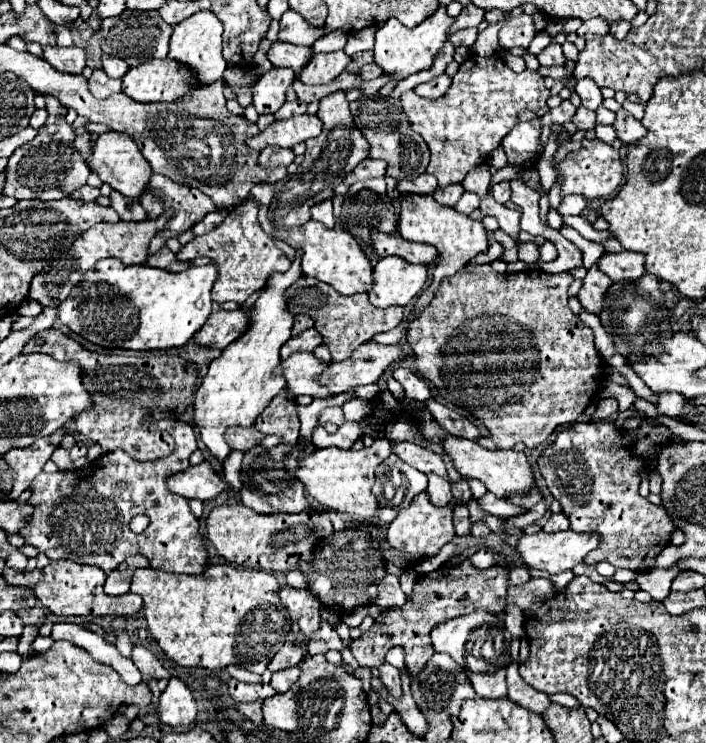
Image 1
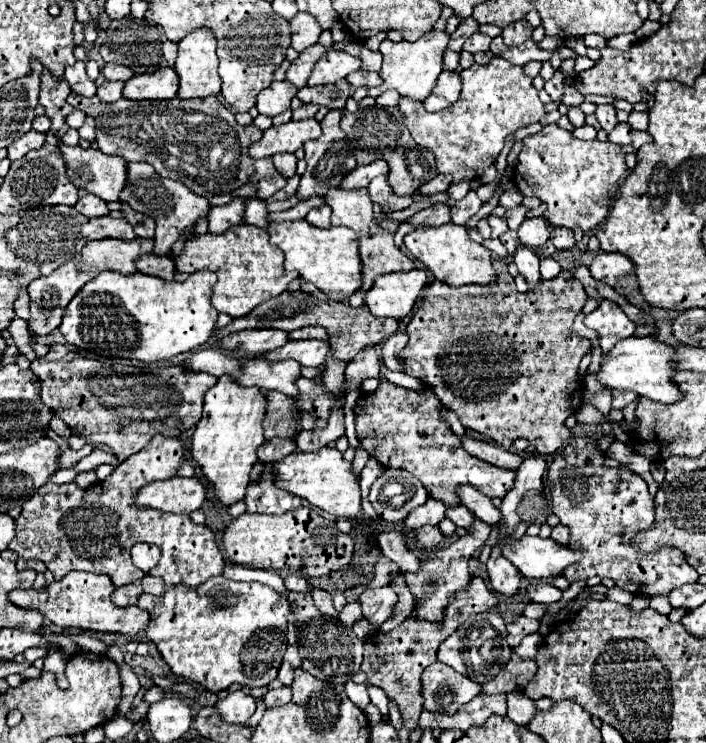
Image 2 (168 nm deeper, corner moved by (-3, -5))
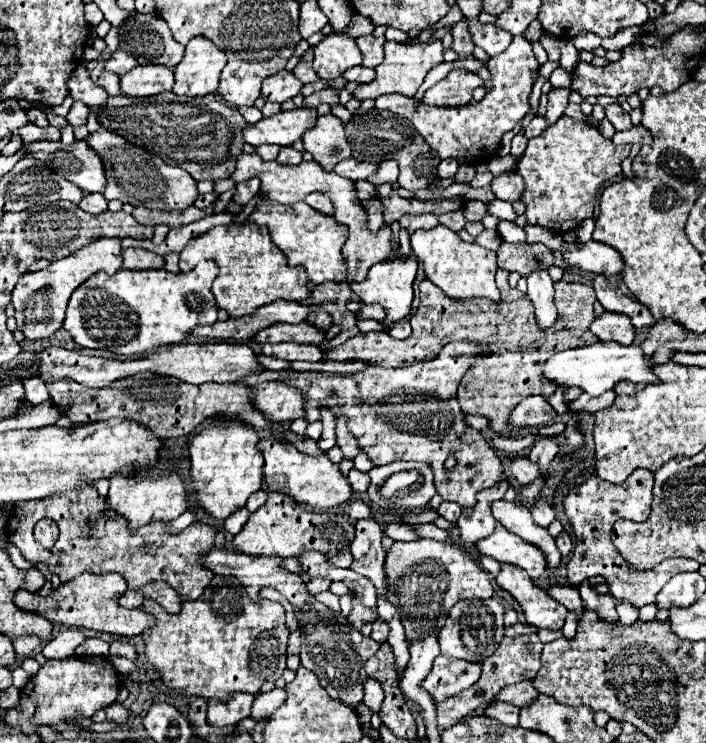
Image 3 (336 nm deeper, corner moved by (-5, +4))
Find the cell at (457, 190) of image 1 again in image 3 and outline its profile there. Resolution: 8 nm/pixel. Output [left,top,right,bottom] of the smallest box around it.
[399,213,439,235]

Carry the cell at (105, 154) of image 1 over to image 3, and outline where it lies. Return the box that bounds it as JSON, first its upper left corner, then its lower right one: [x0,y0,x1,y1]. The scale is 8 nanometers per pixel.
[23,141,107,193]

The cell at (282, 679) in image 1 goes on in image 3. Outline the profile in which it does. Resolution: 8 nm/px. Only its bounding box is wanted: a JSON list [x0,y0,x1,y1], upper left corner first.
[251,689,287,719]

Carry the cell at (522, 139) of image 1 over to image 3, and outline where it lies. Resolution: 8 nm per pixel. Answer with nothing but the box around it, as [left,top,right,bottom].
[517,115,631,233]

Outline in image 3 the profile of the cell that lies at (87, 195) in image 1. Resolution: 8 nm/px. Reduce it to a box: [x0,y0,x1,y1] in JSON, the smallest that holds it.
[79,193,107,215]

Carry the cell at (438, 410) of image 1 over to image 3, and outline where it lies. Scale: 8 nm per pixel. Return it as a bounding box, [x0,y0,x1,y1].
[507,457,547,485]

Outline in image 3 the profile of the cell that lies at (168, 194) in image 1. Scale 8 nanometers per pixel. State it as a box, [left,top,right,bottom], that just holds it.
[85,125,199,211]

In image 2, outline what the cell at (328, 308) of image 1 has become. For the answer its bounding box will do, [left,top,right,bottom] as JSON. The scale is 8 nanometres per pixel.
[215,290,399,362]

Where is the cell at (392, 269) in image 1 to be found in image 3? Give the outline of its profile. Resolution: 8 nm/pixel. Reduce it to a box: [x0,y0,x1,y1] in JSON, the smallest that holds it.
[351,259,417,329]

